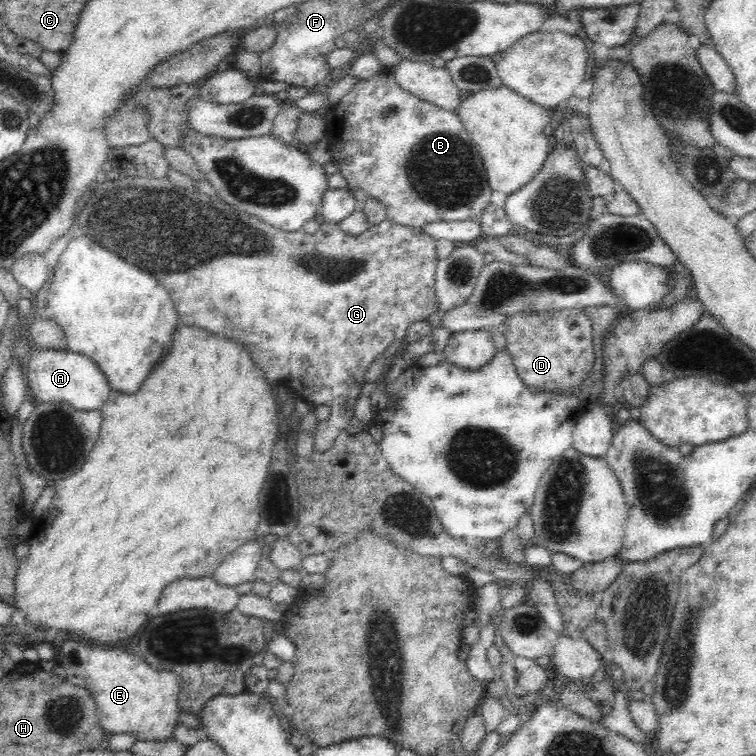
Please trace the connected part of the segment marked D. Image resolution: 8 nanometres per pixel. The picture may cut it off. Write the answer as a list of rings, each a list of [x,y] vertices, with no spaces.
[[[582,309],[530,311],[508,317],[501,326],[507,336],[508,352],[512,355],[516,372],[530,388],[547,389],[552,392],[572,392],[588,377],[594,364],[592,323]]]

